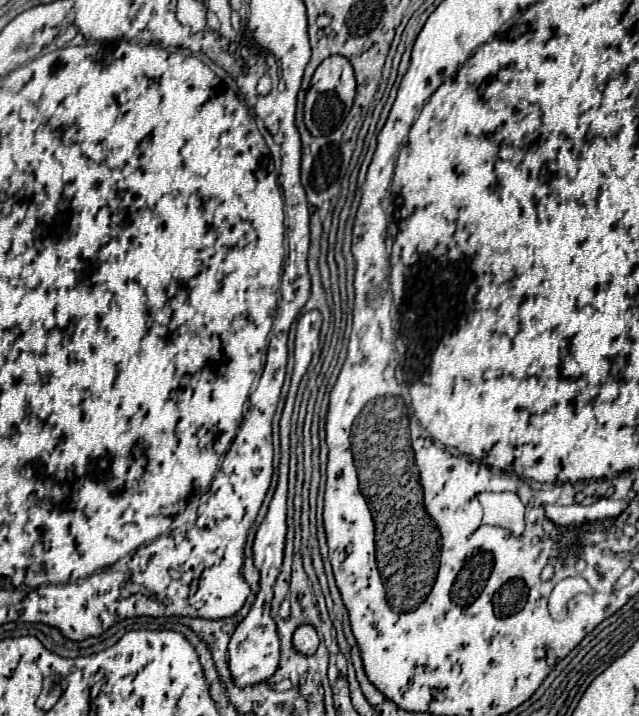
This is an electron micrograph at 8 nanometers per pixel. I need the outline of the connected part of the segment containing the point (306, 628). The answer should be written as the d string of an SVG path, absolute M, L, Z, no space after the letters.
M299 624L291 642L297 652L315 652L319 646L319 636L311 624Z

